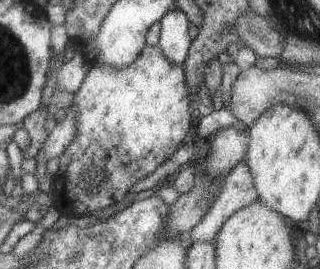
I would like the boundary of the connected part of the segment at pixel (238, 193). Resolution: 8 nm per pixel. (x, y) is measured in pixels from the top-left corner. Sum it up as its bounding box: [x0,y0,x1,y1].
[189,161,259,244]

